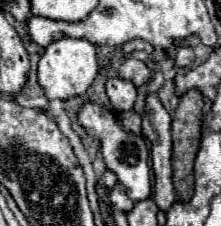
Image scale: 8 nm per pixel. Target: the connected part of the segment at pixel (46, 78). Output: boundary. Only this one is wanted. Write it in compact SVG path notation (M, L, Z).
M63 37L55 43L51 43L41 61L39 61L39 83L45 89L45 95L49 101L55 99L69 99L75 95L83 95L87 91L87 87L93 83L95 75L97 75L97 51L95 45L85 41L85 39L71 39L71 37Z

